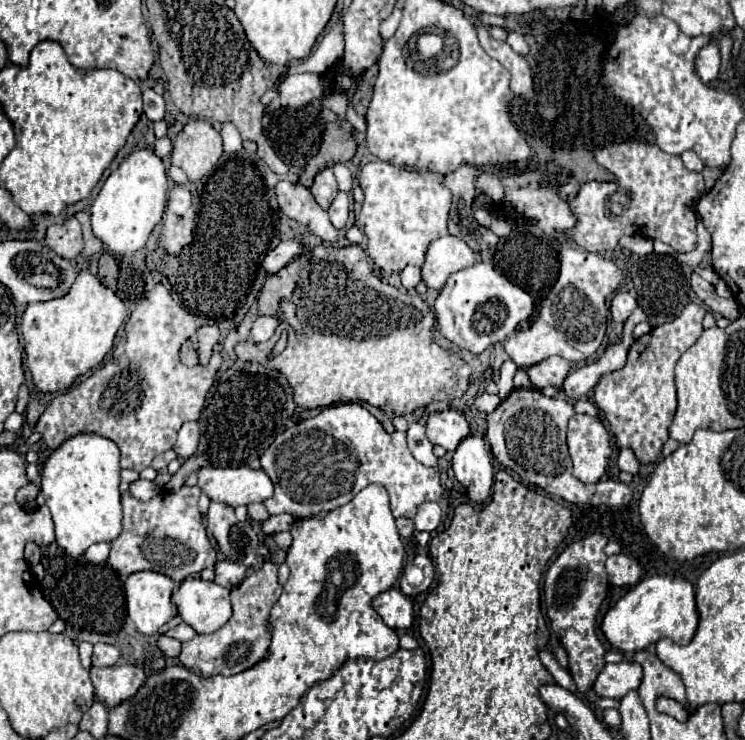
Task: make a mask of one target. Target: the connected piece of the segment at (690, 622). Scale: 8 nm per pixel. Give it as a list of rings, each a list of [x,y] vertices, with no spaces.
[[[653,575],[637,583],[625,597],[615,603],[615,607],[607,611],[601,629],[615,649],[623,653],[635,653],[663,637],[669,637],[679,645],[687,645],[693,639],[697,625],[699,613],[695,605],[695,587],[677,575]]]

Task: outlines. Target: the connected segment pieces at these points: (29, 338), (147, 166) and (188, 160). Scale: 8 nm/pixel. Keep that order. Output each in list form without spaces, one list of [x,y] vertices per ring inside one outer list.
[[[87,267],[77,273],[75,285],[67,297],[27,305],[21,321],[21,335],[35,387],[43,393],[67,391],[79,375],[99,365],[111,351],[125,315],[125,303]]]
[[[151,145],[135,149],[121,161],[117,171],[113,171],[105,179],[91,207],[93,233],[103,241],[107,251],[117,257],[123,257],[135,253],[147,243],[147,237],[151,235],[153,227],[161,221],[167,201],[167,187],[169,177],[165,163],[153,153]]]
[[[197,119],[197,121],[189,121],[177,135],[175,143],[173,143],[173,151],[171,151],[171,165],[181,167],[187,175],[189,181],[199,181],[205,175],[211,175],[215,171],[215,165],[221,157],[223,149],[221,149],[221,135],[213,129],[213,125],[205,119]]]

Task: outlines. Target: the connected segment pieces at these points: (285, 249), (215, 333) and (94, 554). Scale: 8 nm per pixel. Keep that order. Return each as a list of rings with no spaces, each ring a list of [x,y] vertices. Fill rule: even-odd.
[[[291,239],[291,241],[281,241],[275,249],[271,249],[265,257],[263,257],[263,269],[267,271],[267,275],[275,275],[279,269],[283,269],[293,257],[297,257],[303,249],[303,241],[301,239]]]
[[[203,325],[199,331],[199,363],[207,365],[211,358],[211,349],[219,341],[219,327],[217,325]]]
[[[95,543],[87,549],[83,559],[89,563],[103,563],[107,557],[109,557],[109,543]]]

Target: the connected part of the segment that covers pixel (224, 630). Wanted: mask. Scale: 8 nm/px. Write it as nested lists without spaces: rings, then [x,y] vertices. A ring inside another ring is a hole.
[[[261,545],[261,555],[265,557],[265,563],[261,569],[249,573],[235,589],[231,589],[231,603],[233,603],[233,617],[217,631],[209,635],[195,635],[191,641],[185,641],[181,645],[179,661],[193,673],[201,677],[213,677],[213,675],[235,675],[249,667],[253,667],[257,661],[267,657],[269,653],[269,611],[273,603],[279,599],[283,587],[277,583],[277,565],[269,561],[269,551],[265,545]]]

